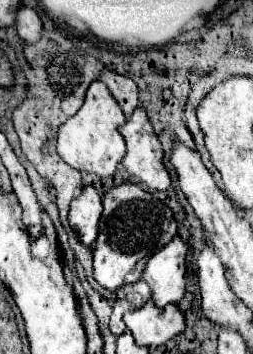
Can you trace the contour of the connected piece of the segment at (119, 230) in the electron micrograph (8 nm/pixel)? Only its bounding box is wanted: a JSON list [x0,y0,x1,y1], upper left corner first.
[93,182,177,290]

